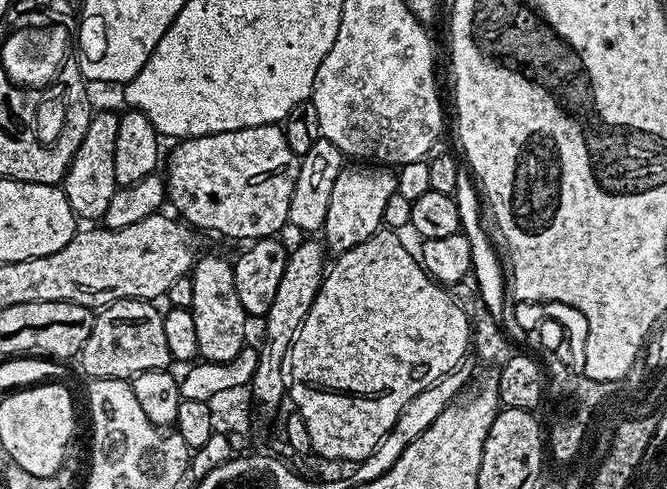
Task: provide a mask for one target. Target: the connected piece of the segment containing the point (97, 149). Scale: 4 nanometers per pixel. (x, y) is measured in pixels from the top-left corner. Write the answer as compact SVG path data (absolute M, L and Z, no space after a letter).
M97 111L86 130L86 138L82 138L82 146L78 146L68 172L64 175L62 181L64 197L70 202L73 216L81 221L103 221L106 206L117 190L118 185L114 178L114 144L118 142L119 121L120 116L117 113Z

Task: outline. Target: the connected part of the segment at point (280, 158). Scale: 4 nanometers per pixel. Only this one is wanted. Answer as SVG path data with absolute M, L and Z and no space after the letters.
M263 124L209 136L189 136L177 144L180 145L166 156L166 181L167 199L180 211L181 221L187 222L193 229L205 228L208 232L243 242L272 238L286 228L300 157L290 150L290 142L286 142L280 124Z

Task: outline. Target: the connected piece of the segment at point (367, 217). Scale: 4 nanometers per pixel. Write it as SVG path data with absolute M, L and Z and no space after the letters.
M372 164L346 166L334 182L330 209L322 229L325 247L337 256L372 237L381 229L386 203L395 192L396 175L391 169Z

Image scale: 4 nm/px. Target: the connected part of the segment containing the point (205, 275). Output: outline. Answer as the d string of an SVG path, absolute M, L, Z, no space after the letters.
M201 255L192 265L190 275L194 288L190 311L194 318L194 330L198 333L199 359L210 363L228 363L246 345L244 331L250 323L250 317L244 312L238 299L238 290L234 286L232 264L220 256Z

